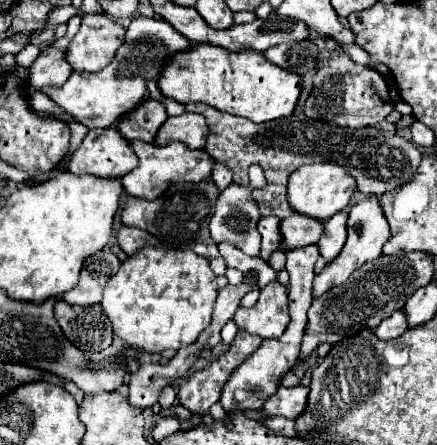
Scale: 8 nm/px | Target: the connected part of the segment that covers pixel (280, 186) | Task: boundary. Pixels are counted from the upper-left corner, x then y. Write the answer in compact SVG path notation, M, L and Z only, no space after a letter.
M186 104L188 112L198 112L206 118L210 128L210 142L206 142L206 152L226 164L234 172L236 184L248 184L248 168L252 164L262 166L266 176L266 186L262 190L254 190L252 196L258 202L260 214L268 216L274 214L280 220L292 216L292 208L286 200L286 182L288 176L302 164L316 164L316 162L336 162L348 170L350 176L356 180L356 190L362 194L384 194L388 190L406 184L420 166L420 150L408 142L406 138L398 136L396 132L380 130L380 128L340 128L332 124L324 124L312 118L306 118L304 112L296 110L288 118L278 118L264 124L254 124L248 118L232 116L220 112L206 104Z

